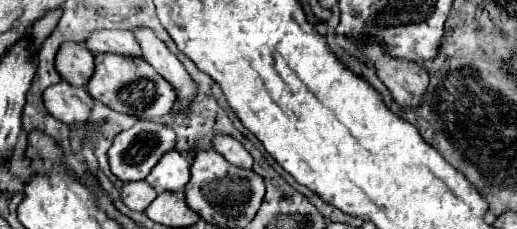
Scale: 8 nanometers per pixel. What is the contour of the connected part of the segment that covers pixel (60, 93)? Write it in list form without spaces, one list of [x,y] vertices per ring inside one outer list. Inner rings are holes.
[[[60,81],[48,87],[42,99],[44,99],[44,107],[48,109],[48,113],[66,125],[88,121],[92,97],[86,93],[86,89],[72,87],[70,83]]]

